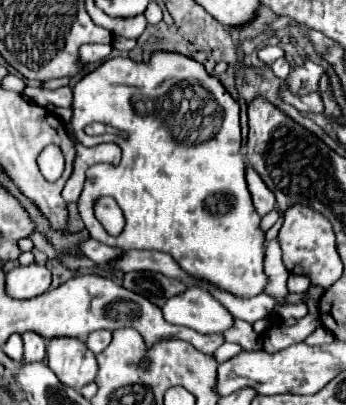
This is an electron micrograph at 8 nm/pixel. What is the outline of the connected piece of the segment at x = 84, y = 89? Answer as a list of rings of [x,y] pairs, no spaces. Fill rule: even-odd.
[[[152,52],[148,62],[136,62],[120,55],[107,59],[94,72],[86,74],[74,86],[72,120],[76,138],[84,146],[96,146],[102,142],[116,142],[122,148],[122,160],[118,166],[96,164],[86,170],[86,184],[78,202],[80,216],[90,236],[102,244],[124,250],[158,250],[174,256],[178,264],[198,276],[210,280],[214,286],[232,292],[240,298],[250,298],[264,292],[264,232],[260,230],[260,216],[254,212],[252,198],[246,186],[246,164],[240,154],[240,106],[226,92],[218,78],[210,76],[206,68],[190,56],[176,52]],[[92,122],[110,124],[128,132],[128,140],[122,138],[92,138],[84,134],[84,126]],[[112,196],[124,212],[124,232],[114,238],[94,216],[94,204],[98,198]]]

